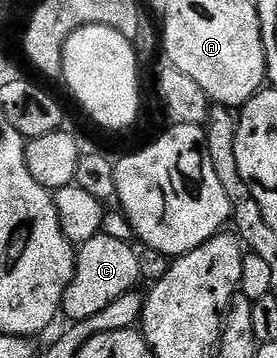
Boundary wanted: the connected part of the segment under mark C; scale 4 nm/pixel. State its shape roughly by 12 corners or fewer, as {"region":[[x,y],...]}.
{"region":[[79,245],[63,315],[75,322],[137,287],[137,249]]}

